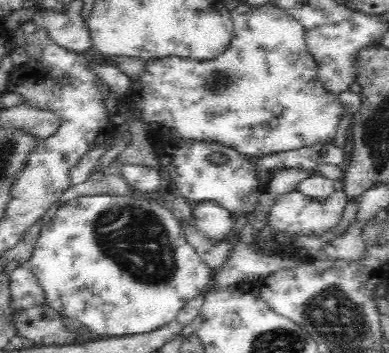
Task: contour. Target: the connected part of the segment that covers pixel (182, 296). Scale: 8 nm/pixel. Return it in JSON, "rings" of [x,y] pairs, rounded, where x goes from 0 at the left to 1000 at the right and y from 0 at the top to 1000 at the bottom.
{"rings":[[[283,550],[267,552],[242,552],[242,555],[211,555],[201,558],[195,567],[167,572],[159,578],[147,598],[147,615],[136,620],[123,640],[108,643],[105,666],[98,677],[98,686],[85,705],[82,725],[72,742],[72,751],[80,756],[82,771],[93,779],[93,788],[103,799],[103,810],[113,816],[113,830],[118,833],[118,864],[129,873],[139,873],[144,881],[154,884],[167,907],[185,904],[198,907],[208,921],[211,938],[231,941],[242,955],[311,955],[311,952],[339,952],[355,949],[365,943],[380,943],[386,938],[396,938],[396,932],[411,932],[414,921],[432,915],[440,904],[447,904],[458,884],[483,858],[483,853],[494,853],[499,841],[514,839],[519,830],[530,827],[535,813],[540,813],[540,802],[550,785],[550,768],[535,759],[514,728],[506,725],[501,705],[488,697],[488,688],[481,683],[478,660],[470,657],[470,649],[460,640],[458,626],[445,615],[442,598],[432,592],[429,581],[419,569],[411,567],[373,567],[365,561],[334,561],[332,555],[283,555]]]}

